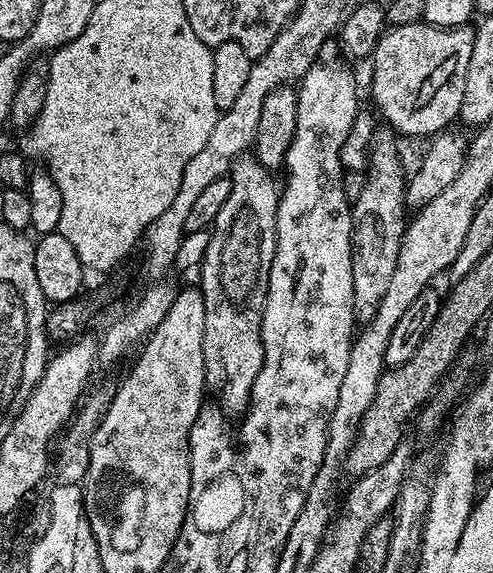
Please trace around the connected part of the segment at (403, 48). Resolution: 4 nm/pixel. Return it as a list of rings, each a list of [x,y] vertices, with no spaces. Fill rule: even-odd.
[[[426,23],[409,27],[391,27],[380,37],[373,54],[375,66],[371,69],[371,97],[378,116],[383,117],[396,134],[407,137],[430,138],[446,130],[451,120],[459,117],[459,108],[465,95],[465,75],[469,71],[469,55],[473,51],[475,29],[438,29]]]

